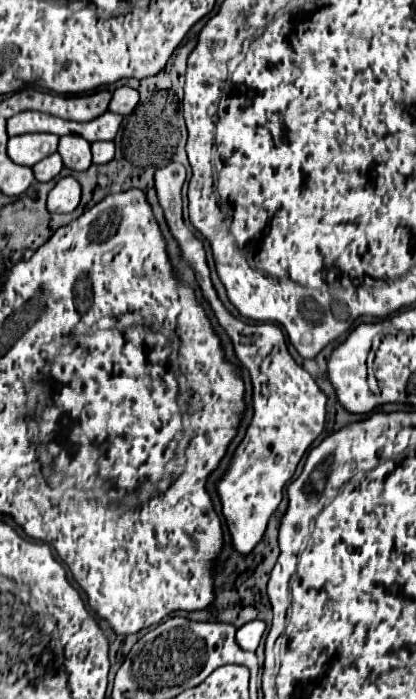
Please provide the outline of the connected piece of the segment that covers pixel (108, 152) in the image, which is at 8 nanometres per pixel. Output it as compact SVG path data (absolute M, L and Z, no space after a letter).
M95 141L95 143L91 143L91 153L93 153L95 165L105 165L113 159L115 145L113 145L113 141Z

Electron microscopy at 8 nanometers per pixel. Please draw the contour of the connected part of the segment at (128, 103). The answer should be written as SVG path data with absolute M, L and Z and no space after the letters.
M119 87L113 93L113 99L109 103L109 111L119 113L119 115L129 115L135 109L137 101L139 101L139 93L135 89L131 89L131 87Z

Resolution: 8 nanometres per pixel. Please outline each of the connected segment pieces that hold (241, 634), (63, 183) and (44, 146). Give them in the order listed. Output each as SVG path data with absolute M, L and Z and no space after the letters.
M249 621L243 627L237 629L237 643L241 645L241 649L247 651L255 651L259 647L259 641L265 633L265 621Z
M63 177L49 191L47 209L49 213L71 213L79 207L81 201L81 185L73 177Z
M31 133L31 135L17 135L9 139L7 155L25 167L33 167L43 157L57 151L59 137L51 133Z

